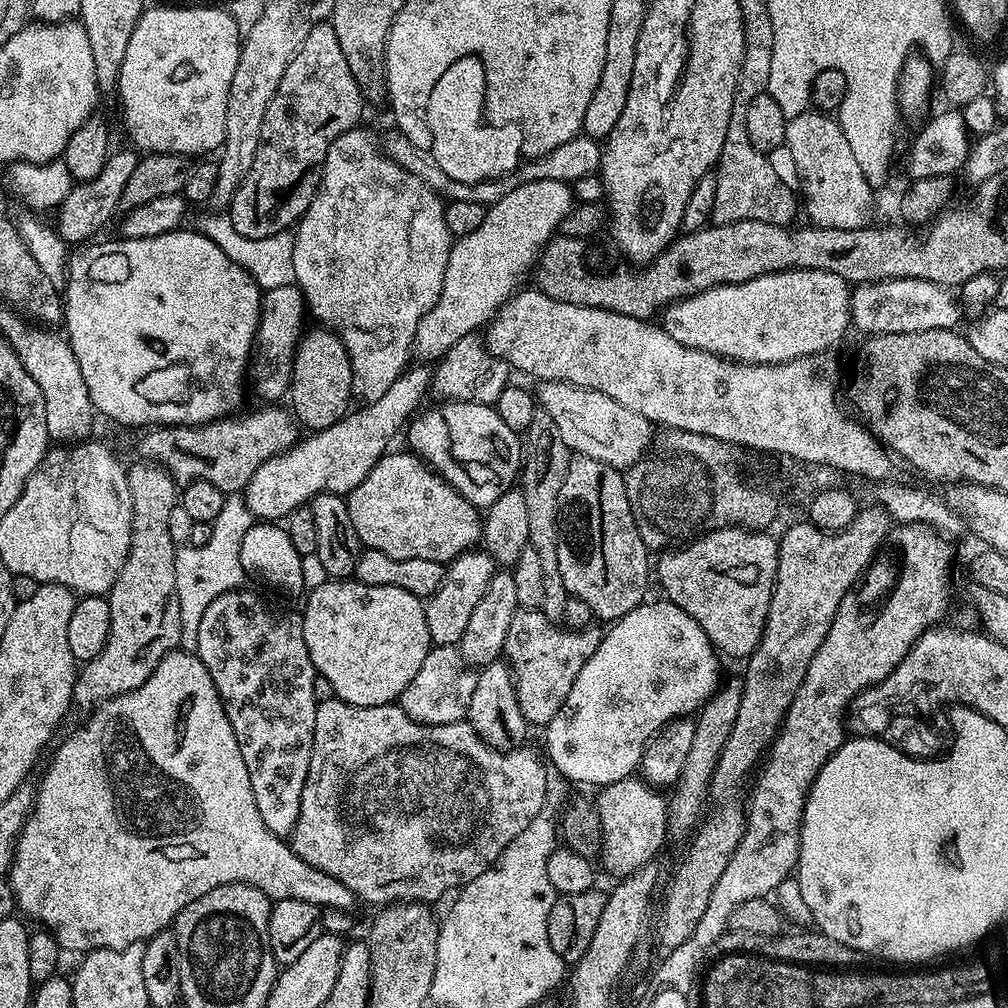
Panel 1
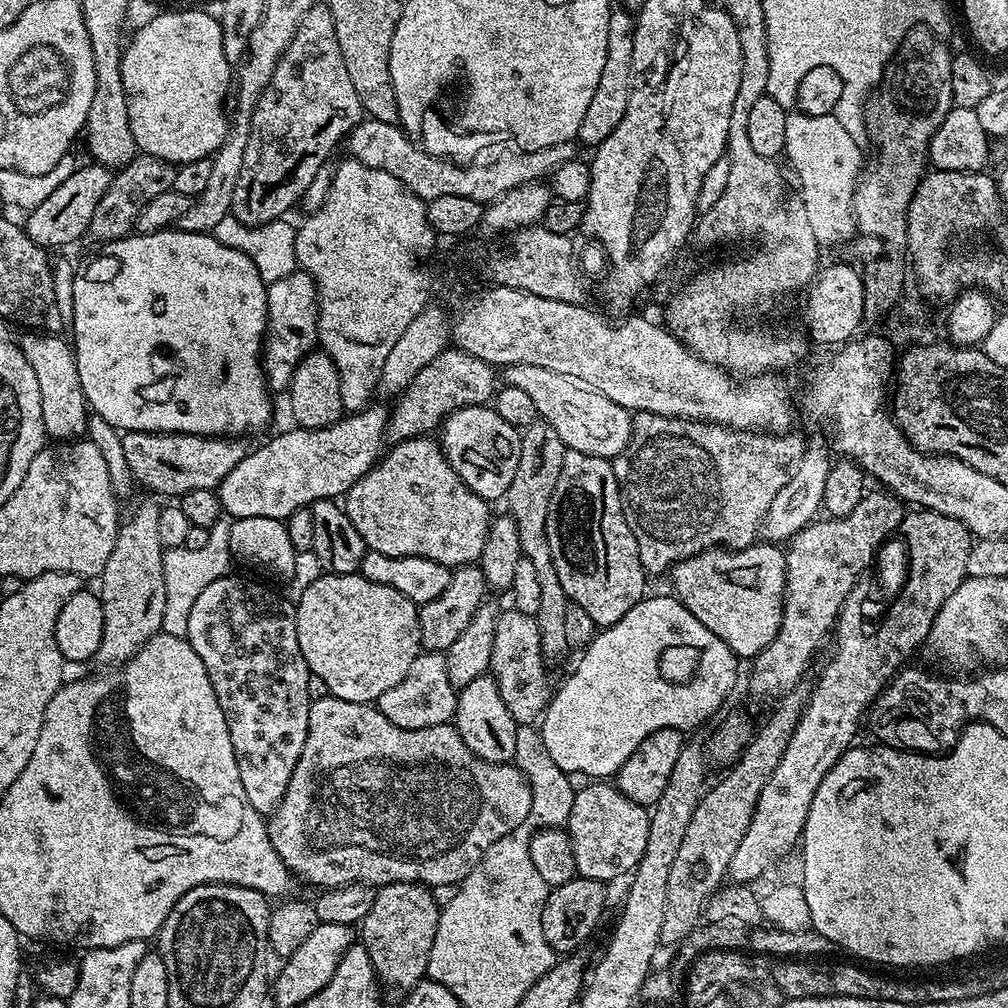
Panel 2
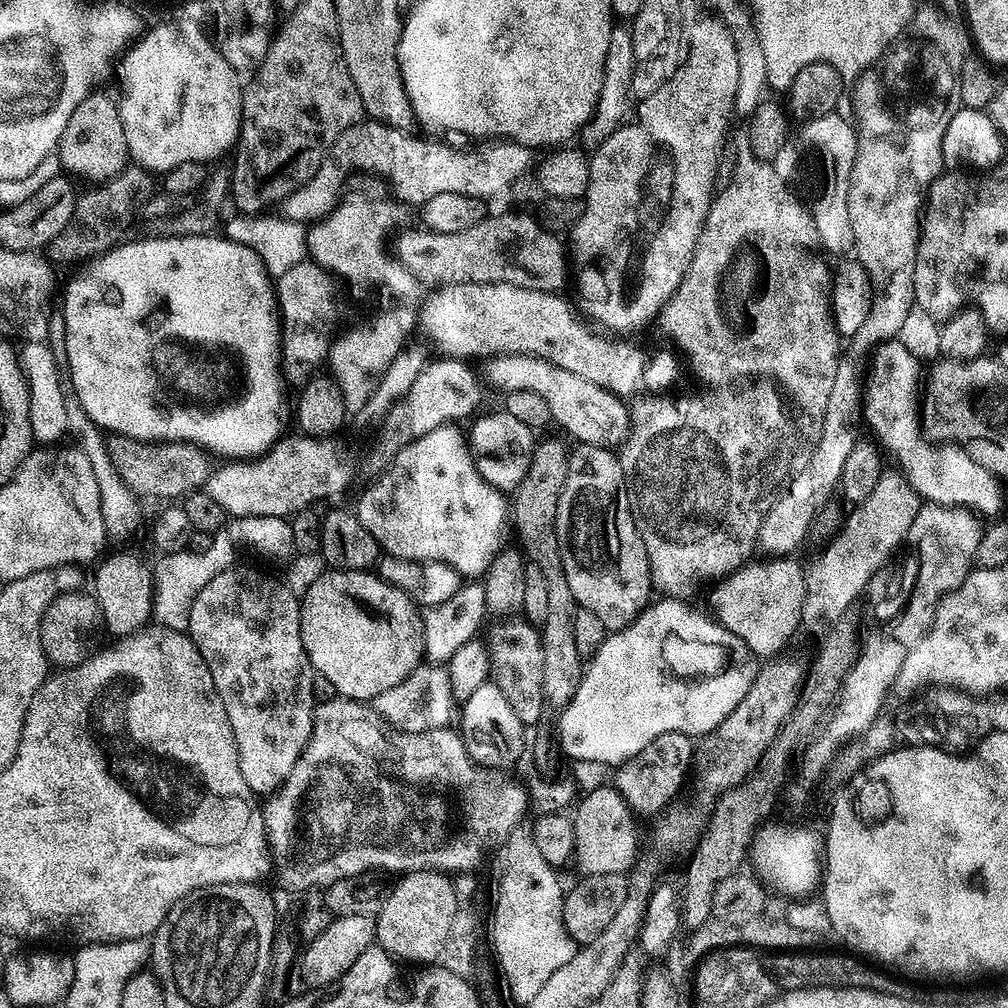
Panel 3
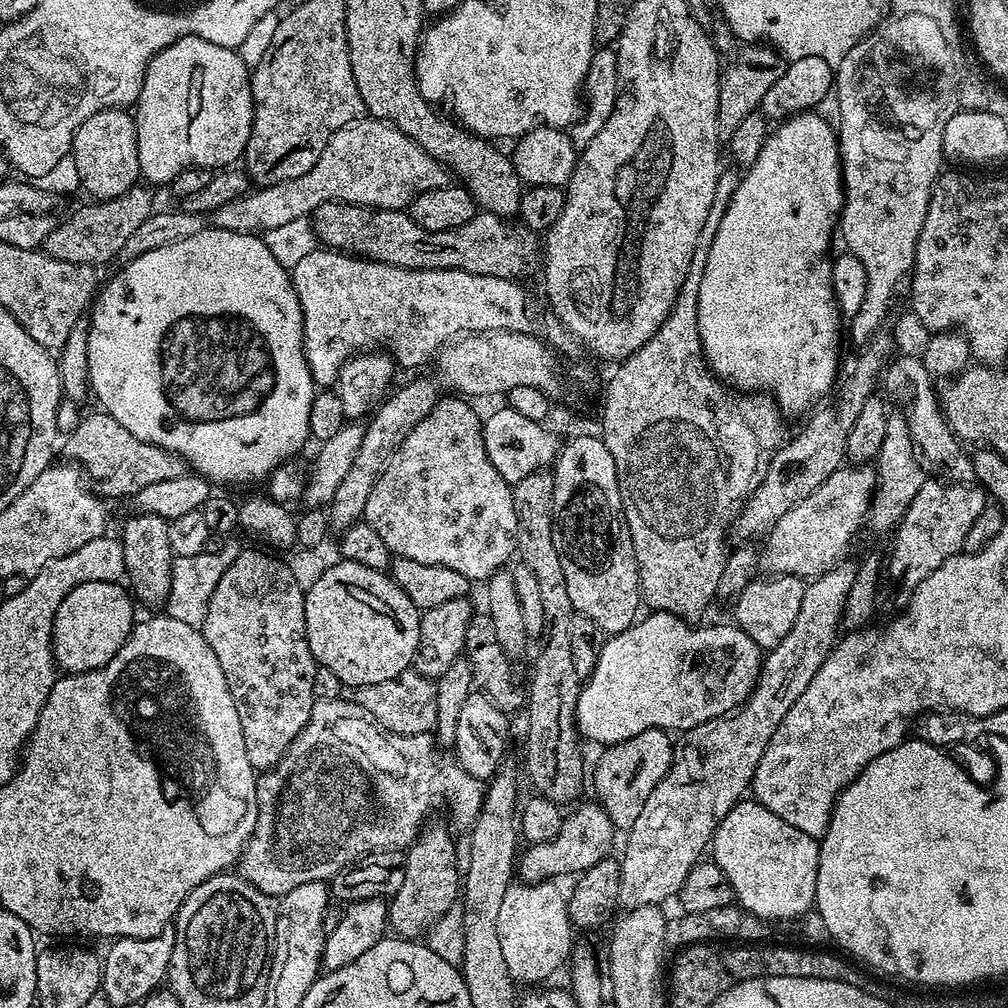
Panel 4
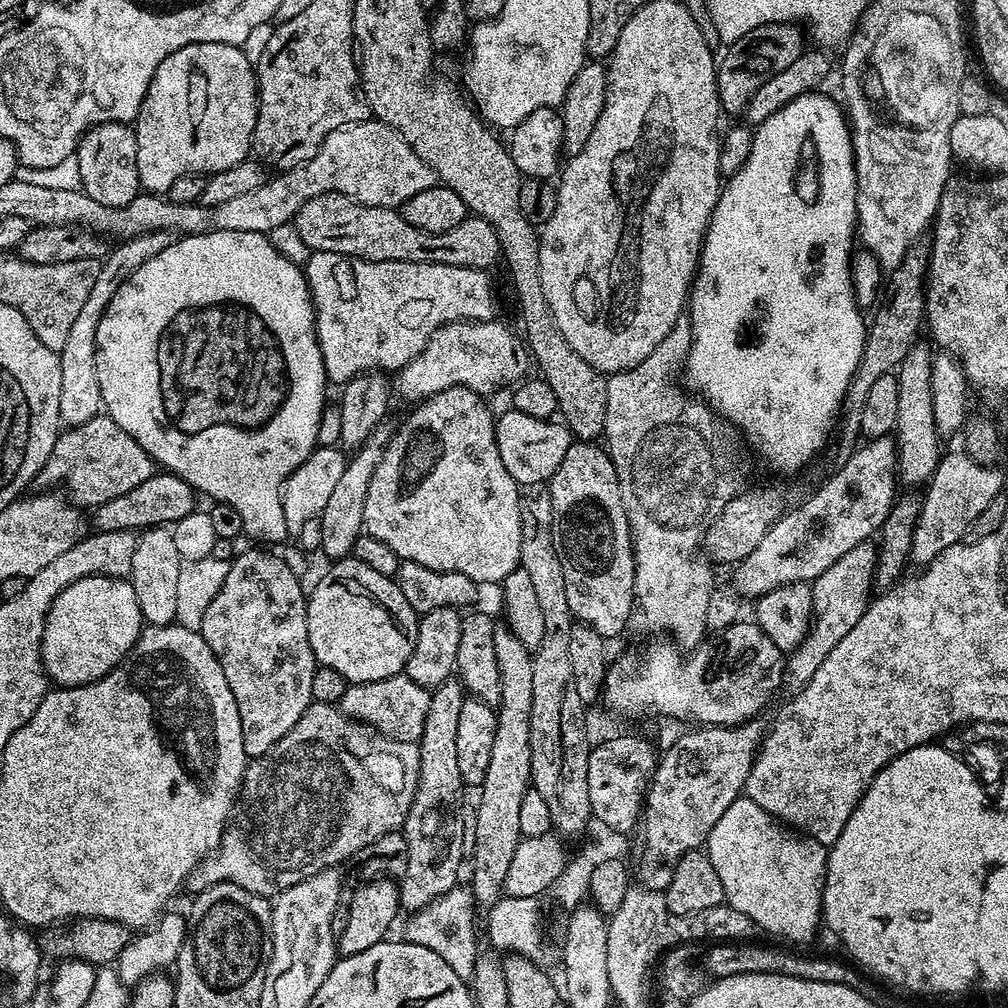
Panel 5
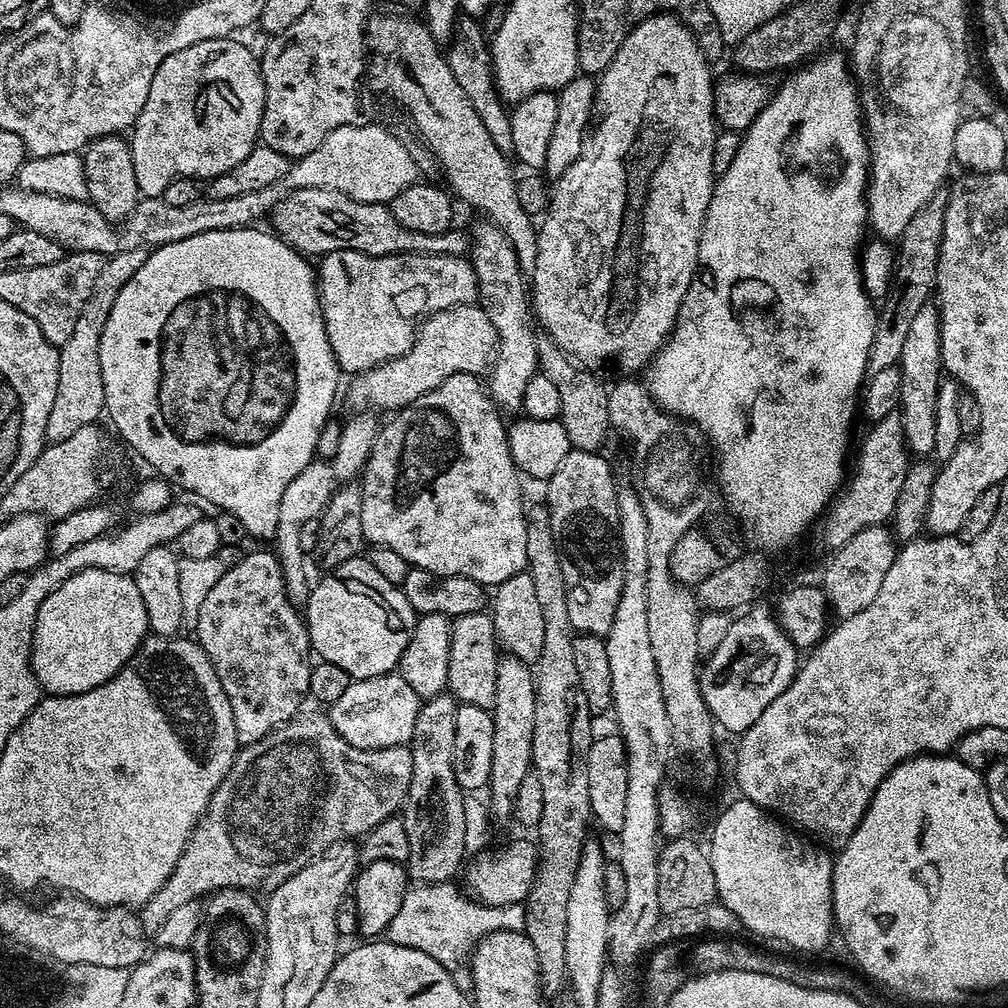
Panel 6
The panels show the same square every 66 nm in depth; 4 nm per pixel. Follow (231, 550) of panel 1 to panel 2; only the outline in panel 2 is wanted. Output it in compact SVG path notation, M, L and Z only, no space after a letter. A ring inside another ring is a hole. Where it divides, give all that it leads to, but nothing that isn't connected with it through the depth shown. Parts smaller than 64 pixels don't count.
M220 519L213 528L209 529L207 545L202 550L188 550L186 548L165 548L162 558L162 614L161 627L172 636L188 635L190 622L190 606L194 606L194 598L210 586L218 578L229 575L228 563L233 563L234 557L228 551L230 546L230 523L227 519Z

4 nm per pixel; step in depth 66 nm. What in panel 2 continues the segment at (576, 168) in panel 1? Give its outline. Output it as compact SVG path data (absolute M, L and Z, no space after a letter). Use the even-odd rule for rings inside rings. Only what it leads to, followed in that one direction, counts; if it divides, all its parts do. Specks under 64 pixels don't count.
M371 118L361 119L360 123L348 133L346 137L347 144L347 155L351 159L362 162L371 168L386 170L386 174L392 174L394 178L398 178L398 182L406 185L419 200L427 202L434 198L442 198L442 194L455 194L462 198L474 198L474 202L485 206L491 204L498 197L505 196L506 193L518 186L540 182L551 177L555 168L560 168L566 162L577 159L578 156L578 152L576 152L577 145L573 141L567 140L566 142L558 142L558 146L550 146L533 152L513 150L511 147L508 149L489 146L482 149L477 156L472 157L467 162L453 162L438 156L432 156L413 137L409 136L403 127Z

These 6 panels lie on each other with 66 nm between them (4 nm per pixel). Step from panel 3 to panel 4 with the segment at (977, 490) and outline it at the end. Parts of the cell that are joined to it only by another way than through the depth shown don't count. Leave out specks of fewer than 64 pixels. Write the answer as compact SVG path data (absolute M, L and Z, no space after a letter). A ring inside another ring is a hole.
M897 355L895 359L887 365L882 376L882 388L889 397L901 396L908 400L908 412L906 419L908 429L912 435L912 440L916 444L919 455L925 461L928 460L936 468L945 468L949 472L951 479L956 482L968 482L973 479L972 458L966 451L963 452L961 441L958 439L948 421L944 419L943 411L938 403L937 393L932 393L934 381L929 376L923 359L919 356Z

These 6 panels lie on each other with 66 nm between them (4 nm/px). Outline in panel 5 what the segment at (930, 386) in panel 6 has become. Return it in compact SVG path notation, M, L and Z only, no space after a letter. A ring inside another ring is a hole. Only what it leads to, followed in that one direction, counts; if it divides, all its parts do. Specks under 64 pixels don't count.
M914 343L906 358L902 358L895 373L898 382L898 416L894 429L896 466L899 483L908 484L904 486L918 486L916 484L931 480L932 472L940 465L942 455L942 440L934 426L934 402L930 394L930 366L934 352L927 343L925 344Z

